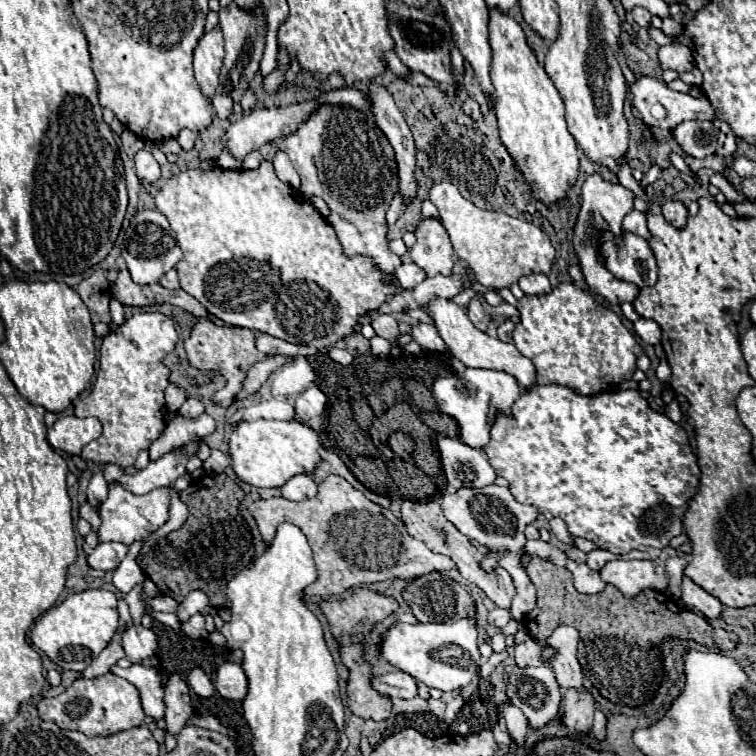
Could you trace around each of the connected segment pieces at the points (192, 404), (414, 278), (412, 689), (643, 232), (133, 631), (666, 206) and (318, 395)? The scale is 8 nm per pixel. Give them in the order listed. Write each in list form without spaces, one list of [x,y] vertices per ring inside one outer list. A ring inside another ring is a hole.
[[[189,397],[189,399],[181,405],[181,409],[179,409],[181,415],[185,415],[185,417],[193,417],[193,419],[199,417],[203,411],[205,411],[203,403],[201,403],[199,399],[193,399],[193,397]]]
[[[403,263],[399,269],[397,269],[397,279],[399,279],[399,283],[401,283],[401,287],[403,289],[411,289],[411,287],[415,287],[415,285],[419,285],[427,275],[425,275],[425,271],[421,269],[421,267],[417,267],[415,263]]]
[[[403,671],[371,677],[371,687],[391,699],[413,699],[417,695],[415,679]]]
[[[633,209],[631,213],[625,215],[623,219],[623,229],[625,231],[631,231],[643,239],[649,239],[649,229],[647,229],[647,221],[645,221],[645,213]]]
[[[141,623],[131,625],[123,633],[123,649],[131,663],[139,663],[145,657],[151,657],[157,649],[157,637],[151,629],[143,627]]]
[[[665,199],[661,211],[663,211],[663,217],[667,219],[667,223],[671,223],[677,229],[685,227],[689,211],[687,211],[687,207],[681,201],[677,201],[677,199]]]
[[[309,387],[295,399],[295,411],[299,419],[313,419],[325,411],[325,403],[327,403],[327,397],[321,393],[321,389]]]

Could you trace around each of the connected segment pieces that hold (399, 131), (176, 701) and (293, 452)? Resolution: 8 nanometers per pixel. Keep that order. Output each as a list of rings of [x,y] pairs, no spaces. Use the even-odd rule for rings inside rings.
[[[371,83],[365,89],[365,95],[371,103],[371,115],[379,123],[379,129],[387,135],[391,147],[395,149],[395,159],[399,165],[399,191],[411,201],[415,197],[415,145],[411,129],[407,127],[401,111],[395,107],[391,93],[383,85]]]
[[[171,673],[167,677],[163,701],[165,701],[167,731],[171,735],[177,735],[185,727],[185,721],[193,715],[193,707],[191,707],[191,699],[189,699],[189,687],[179,673]]]
[[[255,419],[241,421],[235,425],[233,435],[229,439],[229,459],[235,475],[253,487],[283,487],[293,475],[313,473],[321,461],[317,449],[321,447],[321,437],[311,427],[301,421],[273,421],[273,419]]]

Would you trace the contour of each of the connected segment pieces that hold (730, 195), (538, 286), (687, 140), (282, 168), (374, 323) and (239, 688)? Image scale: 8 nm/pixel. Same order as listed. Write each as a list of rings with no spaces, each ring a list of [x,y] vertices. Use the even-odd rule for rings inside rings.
[[[713,173],[711,179],[709,179],[709,183],[715,185],[715,187],[717,187],[725,197],[727,197],[727,201],[743,201],[741,193],[737,193],[721,173]]]
[[[531,273],[519,279],[519,287],[525,293],[533,293],[533,295],[541,295],[541,293],[549,293],[551,291],[551,283],[547,279],[547,275],[541,273]]]
[[[683,121],[673,129],[675,141],[681,145],[683,153],[697,159],[713,155],[717,149],[717,131],[711,121]]]
[[[277,151],[275,157],[273,157],[273,165],[275,165],[275,173],[277,173],[277,177],[281,181],[285,181],[291,187],[299,189],[299,175],[297,175],[297,171],[295,171],[295,167],[293,167],[287,151]]]
[[[369,311],[369,317],[371,317],[371,327],[375,329],[375,333],[395,345],[397,321],[391,315],[385,315],[385,313],[379,313],[379,311]]]
[[[223,663],[217,669],[215,687],[221,697],[243,701],[243,695],[247,695],[247,675],[243,675],[243,667],[235,663]]]

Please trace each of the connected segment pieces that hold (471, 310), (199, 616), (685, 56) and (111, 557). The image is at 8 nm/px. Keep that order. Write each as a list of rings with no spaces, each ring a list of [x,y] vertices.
[[[477,297],[471,299],[471,303],[469,303],[469,307],[467,307],[467,315],[469,315],[471,323],[473,323],[479,331],[487,331],[491,317],[485,313],[485,309],[483,309],[483,305],[481,305],[481,301],[479,301]]]
[[[195,613],[187,623],[183,623],[181,631],[187,633],[191,639],[205,639],[205,637],[209,637],[209,633],[205,629],[205,615],[203,613]]]
[[[671,43],[661,46],[658,59],[662,70],[674,70],[679,74],[691,71],[694,67],[694,57],[689,47],[681,43]]]
[[[99,543],[87,557],[89,567],[101,571],[113,571],[127,555],[127,545],[123,543]]]

